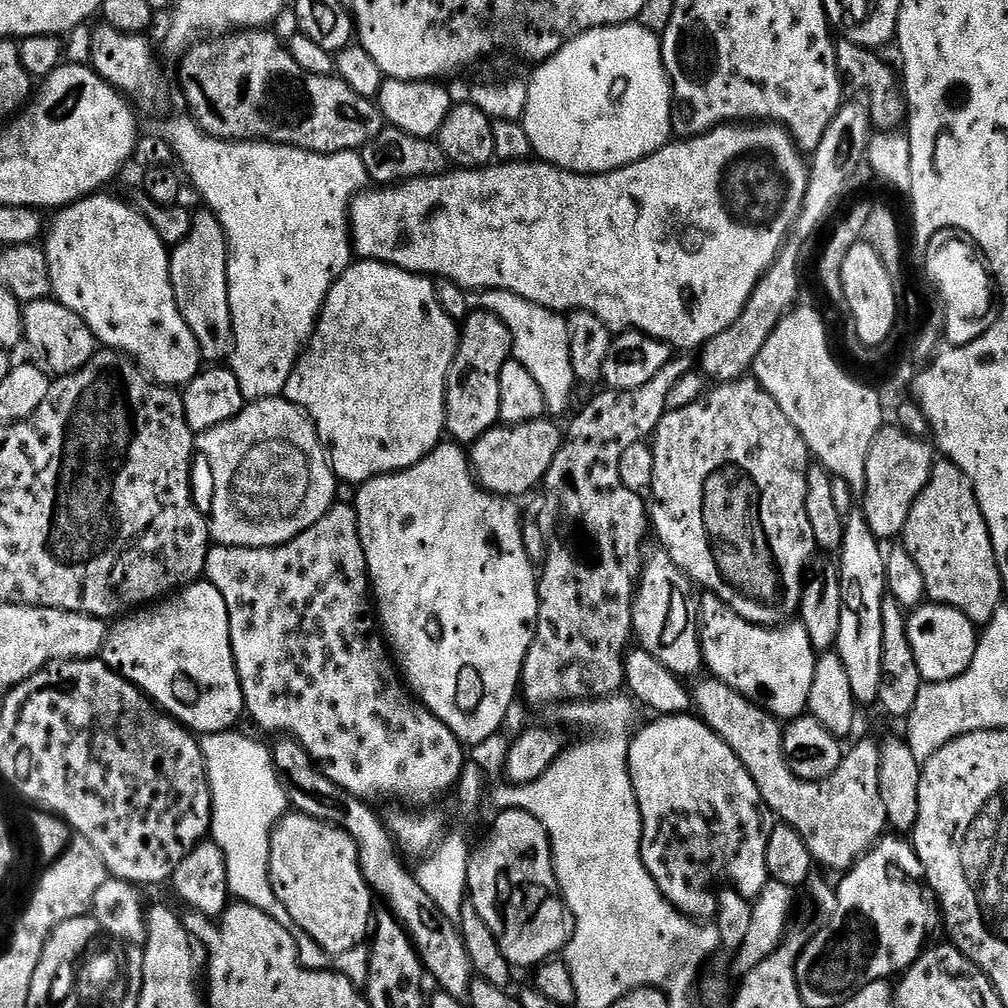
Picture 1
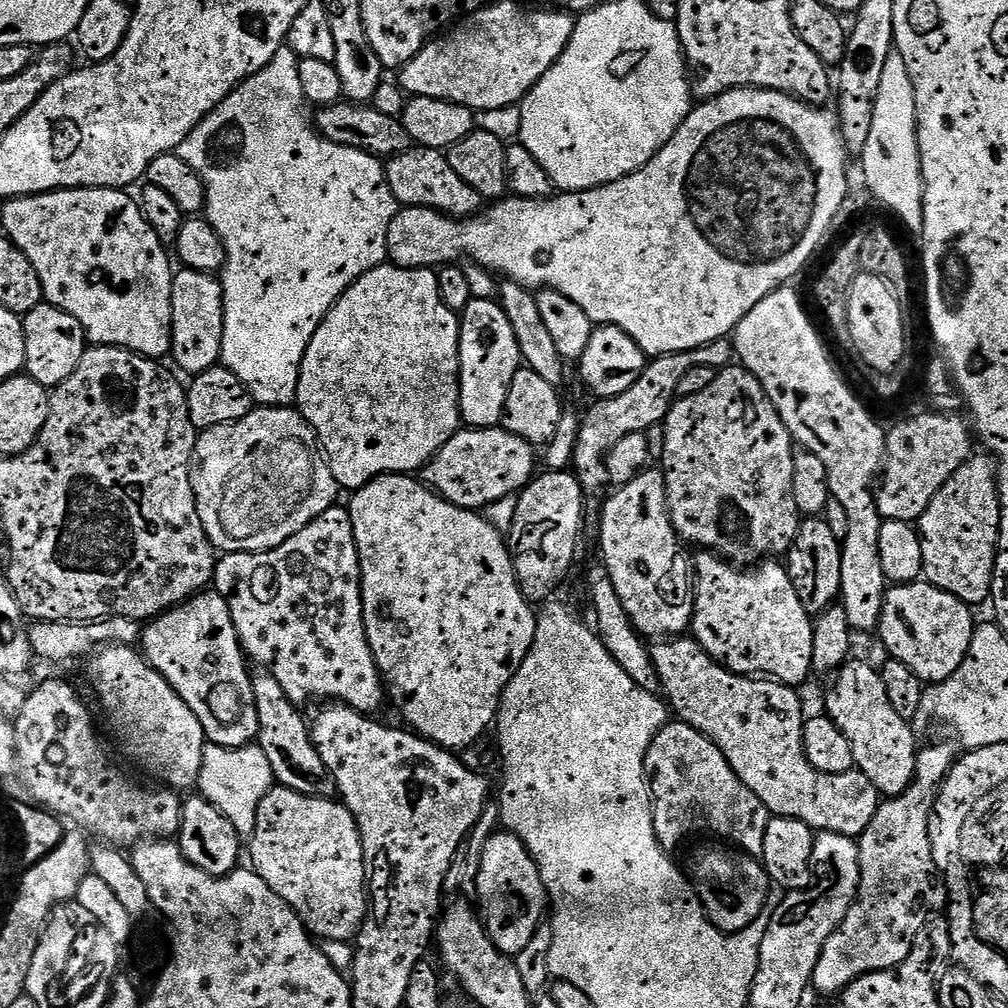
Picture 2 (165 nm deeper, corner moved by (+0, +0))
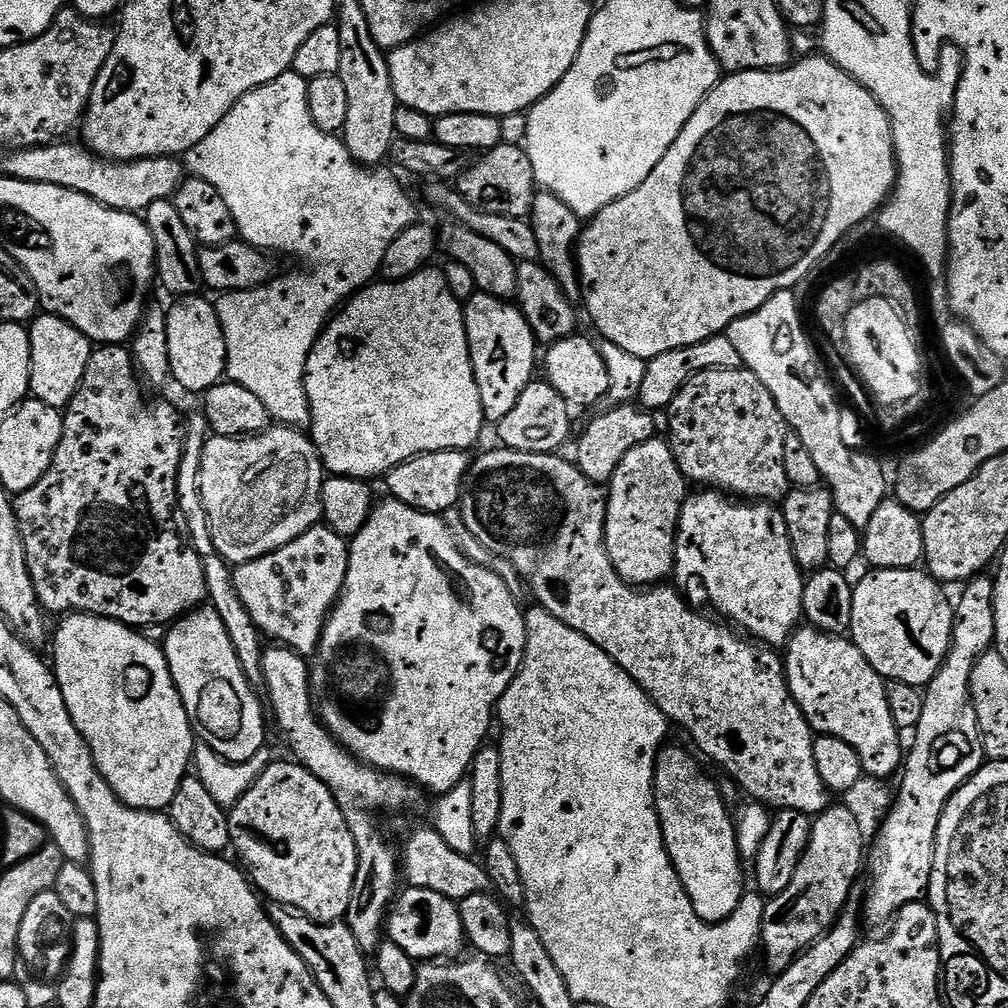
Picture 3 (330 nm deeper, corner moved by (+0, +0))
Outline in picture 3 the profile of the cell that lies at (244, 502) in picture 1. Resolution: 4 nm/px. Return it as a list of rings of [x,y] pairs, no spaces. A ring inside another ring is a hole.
[[[273,426],[259,436],[213,435],[204,443],[200,497],[218,554],[233,566],[245,564],[294,542],[306,530],[317,527],[322,520],[321,496],[325,479],[324,463],[303,431]]]

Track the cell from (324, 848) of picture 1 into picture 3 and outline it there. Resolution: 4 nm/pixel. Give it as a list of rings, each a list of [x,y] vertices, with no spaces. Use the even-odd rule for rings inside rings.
[[[273,762],[253,782],[250,790],[231,809],[234,821],[234,849],[240,855],[239,863],[246,869],[251,883],[269,901],[286,904],[289,908],[303,912],[319,924],[340,922],[348,915],[352,891],[358,870],[356,843],[350,834],[340,803],[332,791],[299,762],[279,764]]]

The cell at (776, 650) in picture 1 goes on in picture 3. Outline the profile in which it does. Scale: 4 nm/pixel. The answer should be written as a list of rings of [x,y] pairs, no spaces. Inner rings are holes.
[[[719,490],[693,491],[680,508],[674,576],[700,580],[709,602],[722,615],[729,616],[733,625],[741,624],[745,633],[753,632],[757,641],[768,646],[787,645],[804,614],[805,577],[792,553],[783,511],[772,502],[741,502]]]

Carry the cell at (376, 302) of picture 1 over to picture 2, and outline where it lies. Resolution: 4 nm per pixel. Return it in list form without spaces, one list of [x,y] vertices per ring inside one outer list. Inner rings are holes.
[[[385,262],[362,274],[338,298],[338,302],[326,314],[320,329],[314,334],[304,355],[298,378],[295,407],[304,420],[316,432],[321,449],[328,461],[332,477],[341,488],[358,489],[374,477],[385,474],[416,474],[432,457],[446,446],[448,439],[461,427],[460,419],[460,316],[442,302],[438,290],[438,278],[431,268],[397,268]]]

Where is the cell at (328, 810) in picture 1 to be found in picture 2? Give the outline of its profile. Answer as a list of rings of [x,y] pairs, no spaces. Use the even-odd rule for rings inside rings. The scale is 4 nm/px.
[[[256,670],[251,673],[252,693],[258,710],[258,726],[260,732],[255,743],[266,754],[266,762],[270,762],[272,779],[281,788],[289,788],[298,794],[323,796],[332,798],[337,795],[334,774],[322,762],[318,750],[312,741],[309,721],[304,721],[301,709],[290,698],[286,698],[286,690],[282,690],[278,678],[266,670]]]

